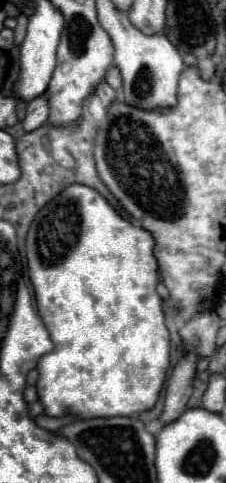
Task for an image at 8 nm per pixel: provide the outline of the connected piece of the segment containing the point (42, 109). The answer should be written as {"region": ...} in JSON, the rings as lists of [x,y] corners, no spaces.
{"region":[[[45,95],[33,99],[29,105],[27,105],[27,115],[25,115],[25,121],[23,121],[23,129],[29,133],[29,131],[35,131],[39,129],[49,117],[49,105],[47,105],[47,99]]]}

